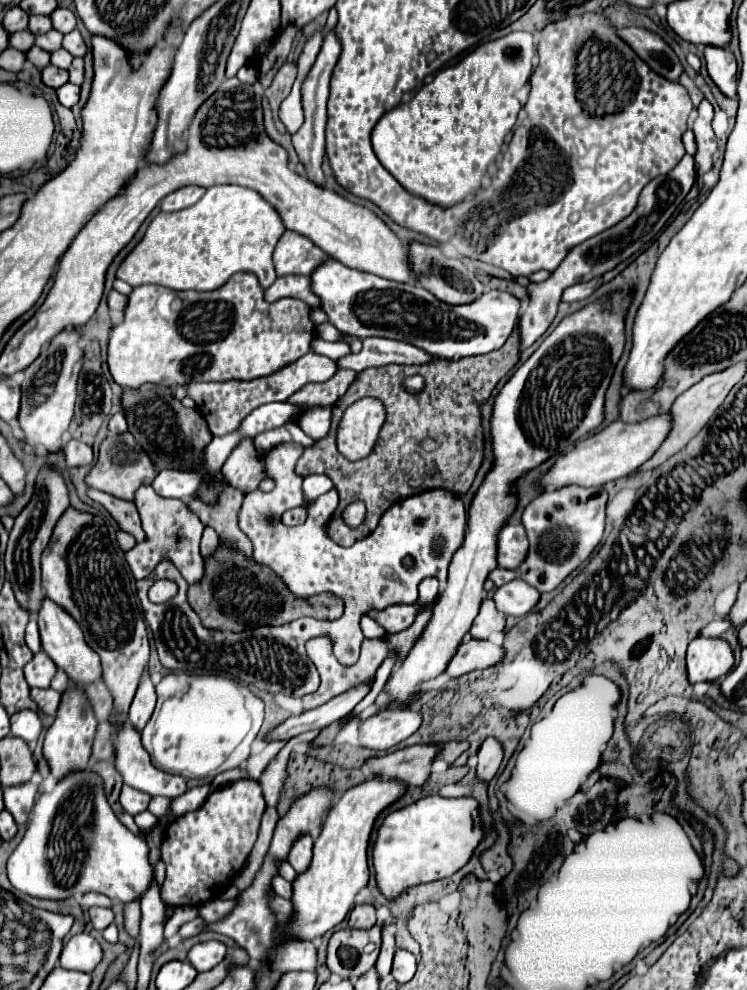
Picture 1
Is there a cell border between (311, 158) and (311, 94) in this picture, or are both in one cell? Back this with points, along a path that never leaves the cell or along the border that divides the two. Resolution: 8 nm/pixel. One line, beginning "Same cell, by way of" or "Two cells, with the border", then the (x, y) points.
Same cell, by way of (306, 157)

